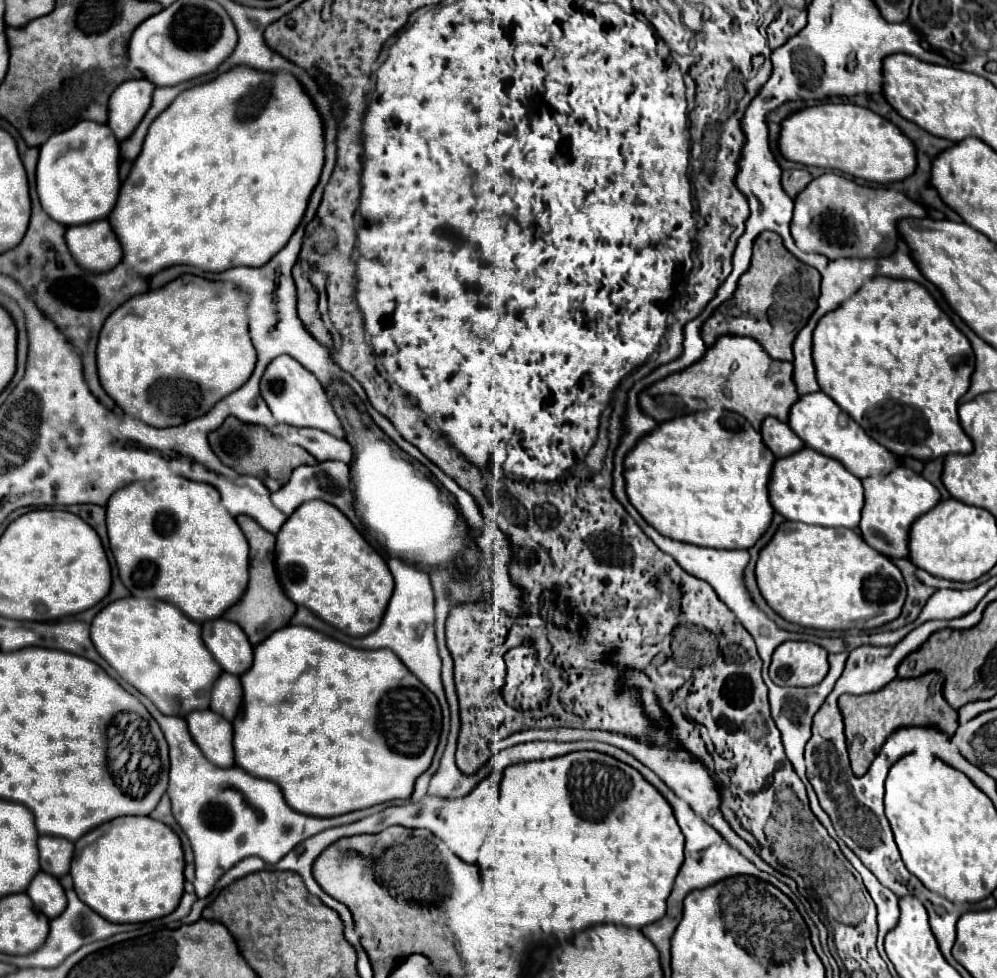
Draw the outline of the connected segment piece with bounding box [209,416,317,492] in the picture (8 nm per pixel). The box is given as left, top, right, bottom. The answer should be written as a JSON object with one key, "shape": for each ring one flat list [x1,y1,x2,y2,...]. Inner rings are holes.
{"shape":[[229,416,217,430,213,430,209,434,209,444,213,448,213,452,231,468,235,468,239,474,247,474,247,476,255,476,261,482,265,482,265,486,275,492,279,490,283,484,289,482,291,472,297,466,303,464,315,464,317,460,303,450,301,446,291,446,287,442,283,442,281,438,273,436,271,430,263,428,263,426,255,426,255,424,245,424,241,420,237,420,235,416],[239,446,247,446,247,452,239,452]]}

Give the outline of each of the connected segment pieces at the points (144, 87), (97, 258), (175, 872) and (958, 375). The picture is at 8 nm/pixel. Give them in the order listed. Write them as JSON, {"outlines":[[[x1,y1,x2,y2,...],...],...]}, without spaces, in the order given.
{"outlines":[[[147,78,141,80,127,80,109,98,109,128,117,136,117,140,127,140,145,112,151,106,153,96,153,82]],[[107,218,69,226,65,240,71,254,77,258,77,264,85,266,89,272,111,270,123,258,123,248]],[[119,816,87,832,81,838,81,842,89,842,89,844,77,850,71,862,71,876,77,896,91,910,97,910,97,914,109,918,109,922,127,924,127,922,157,920,171,914,177,908,183,896,185,860,183,860,181,840,167,824,153,820,149,816]],[[877,276,877,278,867,280,863,284,863,288,857,294,853,294,853,298,845,300,837,310,831,310,817,322,817,328,813,332,813,362,815,362,815,374,817,374,821,392,825,392,837,406,841,406,841,410,845,410,875,442,885,446,889,452,893,452,897,456,919,458,919,460,939,458,939,456,947,456,947,454,971,454,973,444,971,444,971,438,963,432,963,428,959,424,957,402,969,390,971,374,975,370,975,354,973,354,969,340,953,326,949,316,937,306,933,296,921,284,911,282,911,280,895,280,895,278,887,278,887,276]]]}

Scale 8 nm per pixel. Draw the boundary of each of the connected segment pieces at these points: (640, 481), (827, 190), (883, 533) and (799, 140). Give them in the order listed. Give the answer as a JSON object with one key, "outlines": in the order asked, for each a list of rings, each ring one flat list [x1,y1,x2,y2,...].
{"outlines":[[[699,410,687,416,657,424,649,434,637,440,625,456,625,490,635,510,659,534,679,542,689,542,709,548,751,548,767,530,773,508,769,504,767,482,775,462,771,450,763,444,761,434,735,412]],[[833,172,809,182,795,198,791,236,805,252,835,258,877,258,889,256,897,242,897,222,901,218,925,218,925,208,903,192,883,186,859,186]],[[897,466,889,474,871,474,861,482,865,488,865,506,859,522,861,536,869,542,869,546,885,556,905,558,909,528,921,514,939,502,937,488,907,466]],[[817,104,799,108,781,122,777,146,785,160,839,170,881,184,907,178,917,166,913,142,889,120,855,104]]]}

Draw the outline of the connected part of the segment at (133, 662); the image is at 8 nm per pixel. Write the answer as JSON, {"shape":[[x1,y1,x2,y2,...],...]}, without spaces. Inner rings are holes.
{"shape":[[121,598,107,604,91,622,91,640,97,652,119,672,123,680,145,694,165,716,187,716,193,710,209,708,209,690,221,674,215,658,201,642,201,624,189,620,177,606,169,602,149,602,149,598]]}

